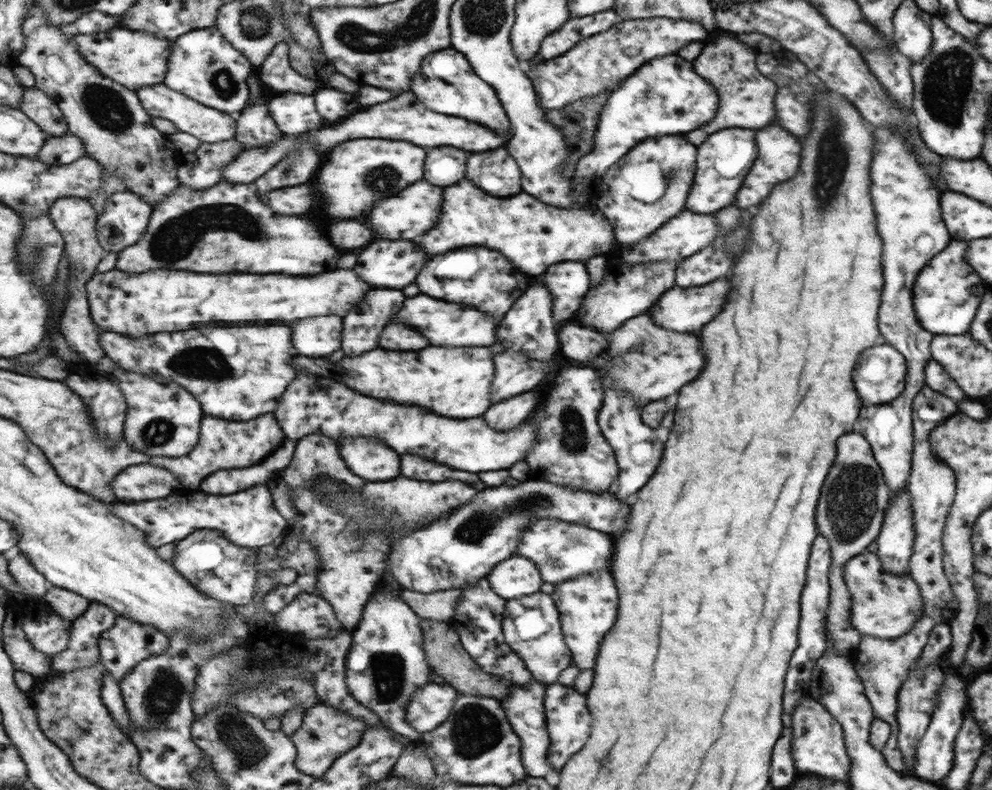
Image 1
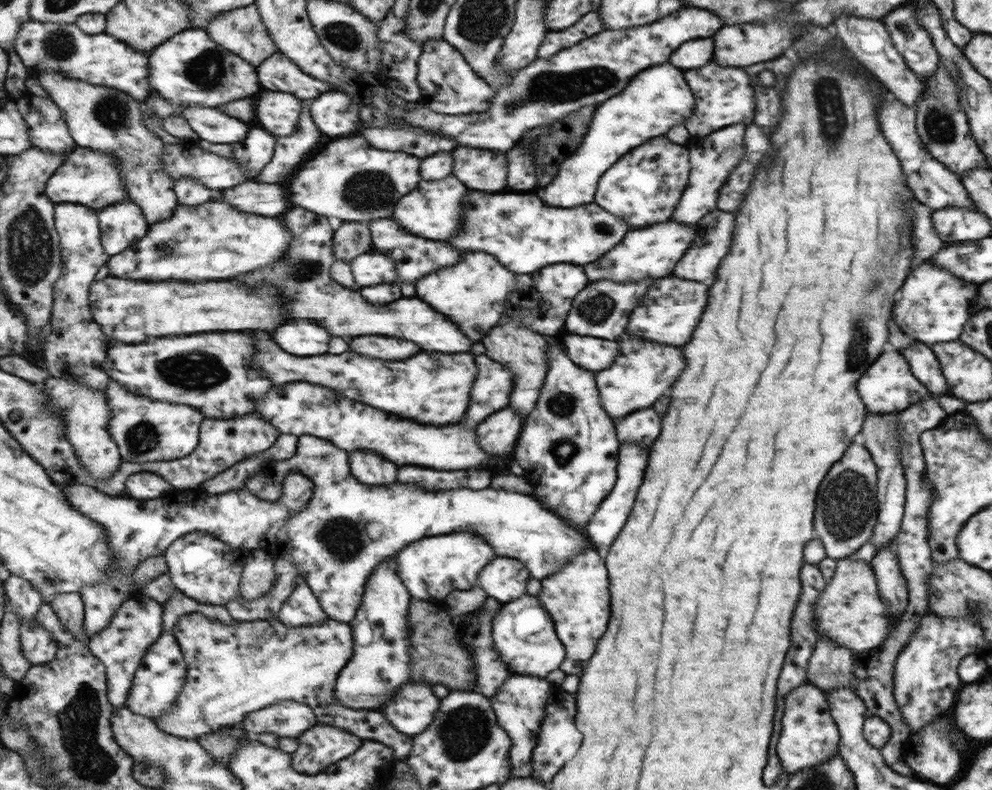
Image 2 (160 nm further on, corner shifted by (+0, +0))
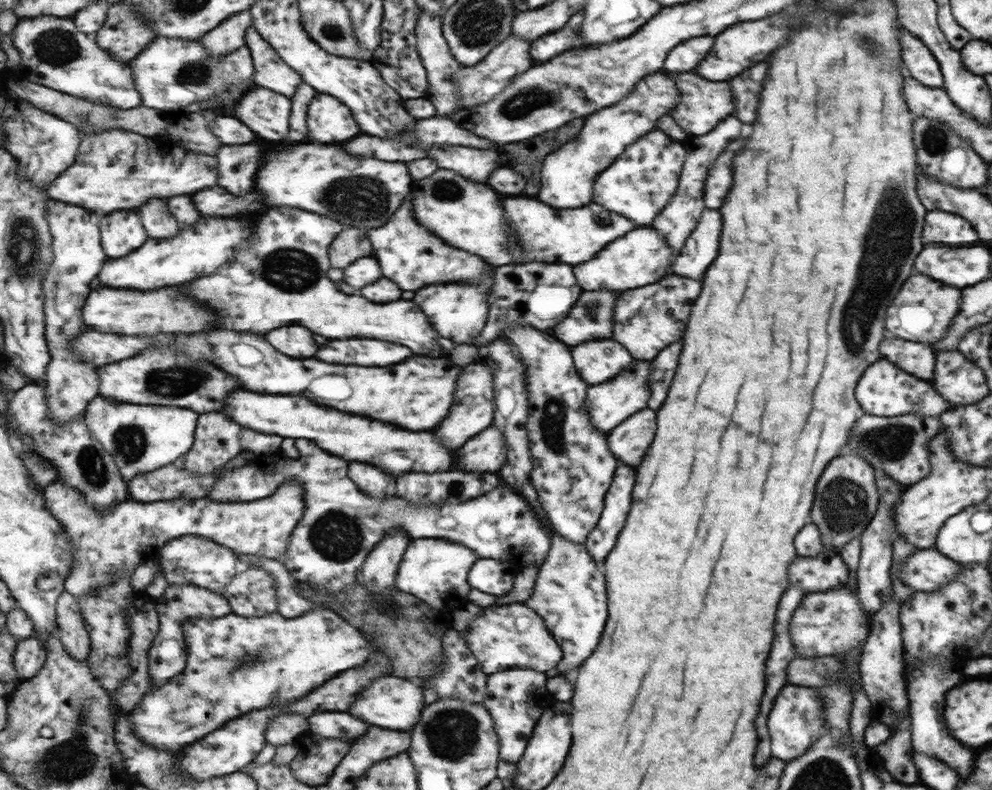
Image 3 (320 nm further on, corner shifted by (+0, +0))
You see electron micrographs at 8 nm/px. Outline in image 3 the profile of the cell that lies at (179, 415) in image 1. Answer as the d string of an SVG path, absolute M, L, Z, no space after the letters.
M99 395L89 403L85 419L91 435L103 443L105 451L117 462L124 480L130 482L137 475L179 461L183 454L192 451L200 413L183 407L117 402Z

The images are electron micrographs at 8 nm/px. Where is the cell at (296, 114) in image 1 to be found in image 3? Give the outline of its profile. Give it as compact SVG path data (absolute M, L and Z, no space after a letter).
M253 88L239 100L235 118L243 120L255 134L265 140L279 142L286 140L290 133L292 99L270 88Z

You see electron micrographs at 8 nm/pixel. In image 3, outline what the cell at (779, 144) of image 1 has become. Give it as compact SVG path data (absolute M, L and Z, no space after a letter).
M735 140L728 146L729 148L725 148L725 152L721 152L721 156L717 156L713 170L709 168L709 174L704 182L705 208L719 208L723 198L727 196L727 190L731 188L731 158L743 146L743 140Z

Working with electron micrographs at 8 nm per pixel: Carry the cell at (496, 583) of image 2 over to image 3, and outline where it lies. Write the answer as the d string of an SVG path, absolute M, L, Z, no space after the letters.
M479 559L467 574L468 584L485 594L503 596L513 586L514 575L509 572L508 562L494 559Z

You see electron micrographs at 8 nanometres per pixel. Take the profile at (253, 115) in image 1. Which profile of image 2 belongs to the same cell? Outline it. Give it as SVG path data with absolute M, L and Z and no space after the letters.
M251 128L245 140L225 144L223 148L219 148L219 144L208 140L200 140L198 145L203 150L217 153L219 156L239 160L239 164L245 168L248 176L255 178L271 162L278 138L279 136L275 138L271 132L263 128Z

